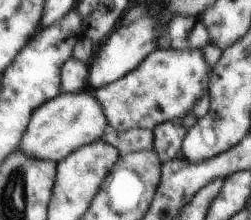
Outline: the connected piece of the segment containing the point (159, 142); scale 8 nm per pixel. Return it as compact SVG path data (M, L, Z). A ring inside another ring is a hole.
M206 90L196 104L194 108L184 116L184 118L176 118L176 120L168 120L168 122L162 122L158 124L152 130L153 134L153 150L158 154L161 162L168 162L174 158L178 160L184 159L182 156L182 141L186 136L189 128L192 128L200 118L202 118L209 109L210 94L209 90Z

